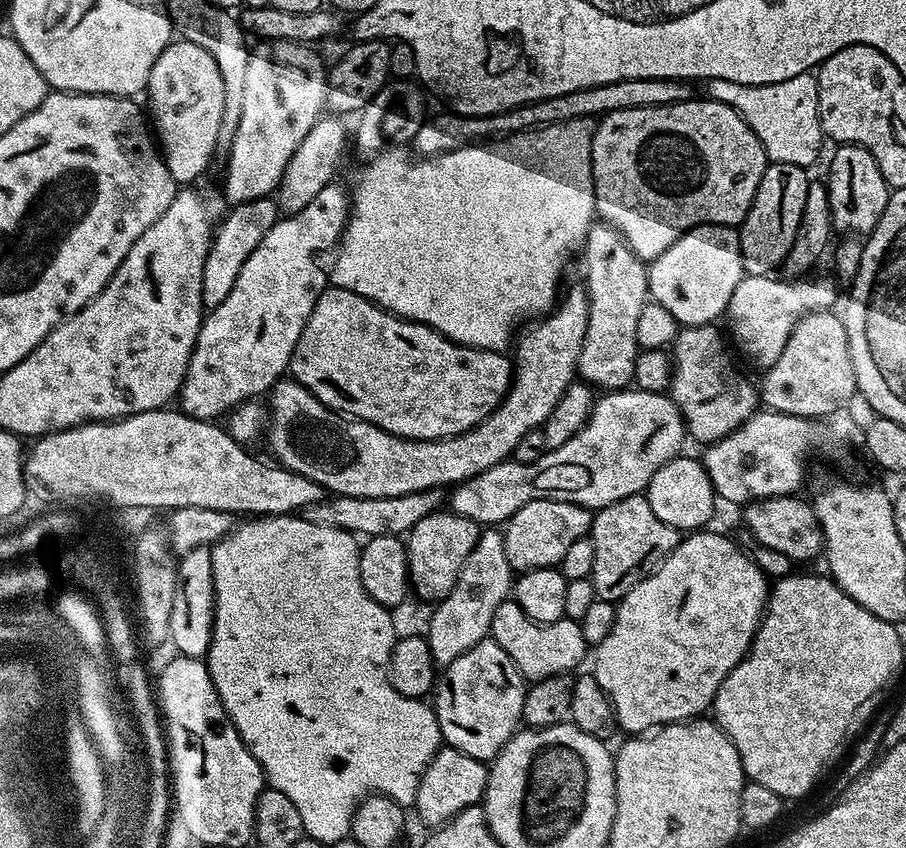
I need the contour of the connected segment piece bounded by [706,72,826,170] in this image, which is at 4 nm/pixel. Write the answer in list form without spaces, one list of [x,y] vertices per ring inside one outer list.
[[[803,72],[794,78],[786,78],[773,84],[739,84],[729,80],[707,81],[707,95],[713,100],[730,106],[754,130],[764,143],[769,161],[773,164],[789,164],[805,170],[820,156],[820,143],[826,137],[820,125],[818,110],[818,86],[812,72]]]

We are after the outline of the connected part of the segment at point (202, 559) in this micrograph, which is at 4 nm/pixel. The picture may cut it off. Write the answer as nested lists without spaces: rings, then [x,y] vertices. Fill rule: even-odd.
[[[194,548],[183,553],[176,565],[176,589],[170,611],[170,644],[182,656],[204,658],[212,642],[212,613],[214,611],[214,582],[212,581],[212,549]]]

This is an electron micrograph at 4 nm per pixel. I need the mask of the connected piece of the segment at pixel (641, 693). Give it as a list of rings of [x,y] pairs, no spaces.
[[[696,530],[685,535],[680,544],[662,563],[655,568],[638,586],[634,586],[616,604],[616,617],[614,618],[614,630],[602,638],[602,642],[595,645],[596,661],[590,668],[591,675],[595,676],[598,686],[610,698],[610,702],[616,711],[616,722],[621,729],[624,728],[628,734],[648,734],[659,729],[665,724],[678,724],[682,720],[690,720],[707,713],[712,707],[712,699],[716,696],[718,686],[734,670],[734,666],[743,656],[748,654],[748,648],[756,637],[756,629],[764,618],[764,610],[768,602],[770,591],[769,577],[764,574],[751,555],[743,552],[734,541],[720,532],[708,532],[709,530]]]

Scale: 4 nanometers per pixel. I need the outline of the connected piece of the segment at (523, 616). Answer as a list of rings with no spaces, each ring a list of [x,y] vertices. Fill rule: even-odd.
[[[512,598],[503,600],[495,611],[490,638],[502,646],[506,654],[510,654],[510,662],[514,662],[520,675],[528,682],[571,673],[571,668],[578,667],[584,655],[590,652],[590,646],[586,638],[582,638],[582,630],[577,621],[565,618],[558,622],[539,624],[531,620],[522,606],[518,606]]]

